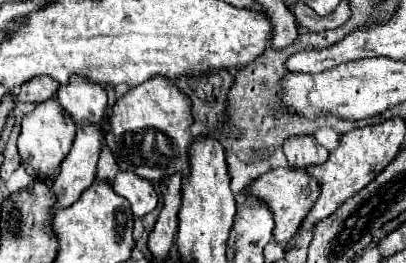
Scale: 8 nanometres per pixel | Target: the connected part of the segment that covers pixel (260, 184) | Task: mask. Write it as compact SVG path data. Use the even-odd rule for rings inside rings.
M286 166L286 168L274 168L274 170L262 174L248 188L248 192L258 196L258 198L262 198L272 208L274 224L276 224L274 226L276 242L288 242L296 234L296 230L300 228L300 224L306 218L306 214L310 212L310 208L314 206L314 202L316 202L316 198L320 194L320 184L306 170L298 170L298 168Z

